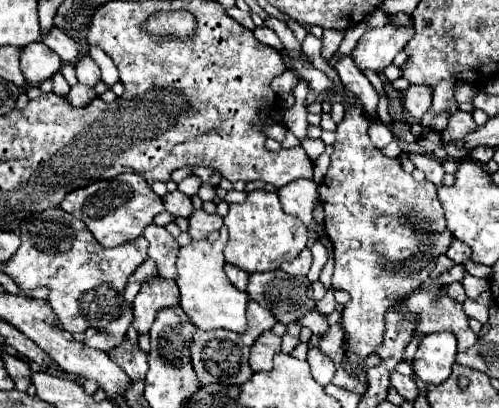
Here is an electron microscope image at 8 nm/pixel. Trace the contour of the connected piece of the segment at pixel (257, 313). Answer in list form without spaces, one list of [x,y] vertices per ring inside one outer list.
[[[254,301],[248,303],[246,315],[248,315],[248,329],[246,329],[246,333],[242,335],[242,341],[250,347],[264,331],[268,331],[268,329],[272,329],[272,327],[276,325],[276,317],[274,317],[268,309],[260,307],[260,305],[254,303]]]

